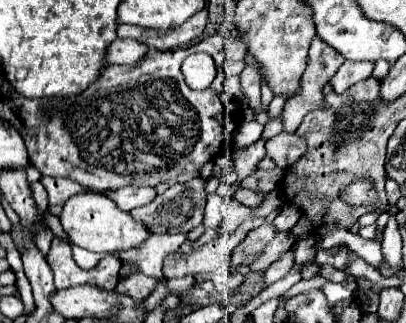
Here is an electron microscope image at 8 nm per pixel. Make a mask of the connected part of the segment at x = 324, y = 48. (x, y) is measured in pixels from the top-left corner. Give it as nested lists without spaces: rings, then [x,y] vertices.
[[[313,38],[299,91],[287,100],[283,109],[285,132],[293,134],[309,112],[323,109],[324,96],[319,90],[329,82],[329,76],[333,76],[343,62],[345,58],[335,48],[325,44],[321,38]]]

